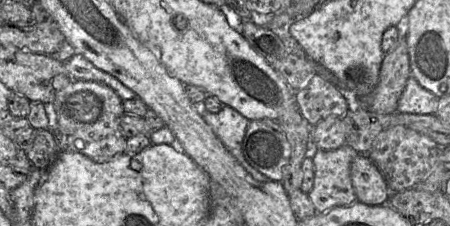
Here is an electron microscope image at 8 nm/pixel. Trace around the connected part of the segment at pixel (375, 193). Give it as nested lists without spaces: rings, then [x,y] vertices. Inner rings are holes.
[[[367,155],[355,157],[350,173],[358,202],[377,206],[387,204],[391,191],[382,173]]]

